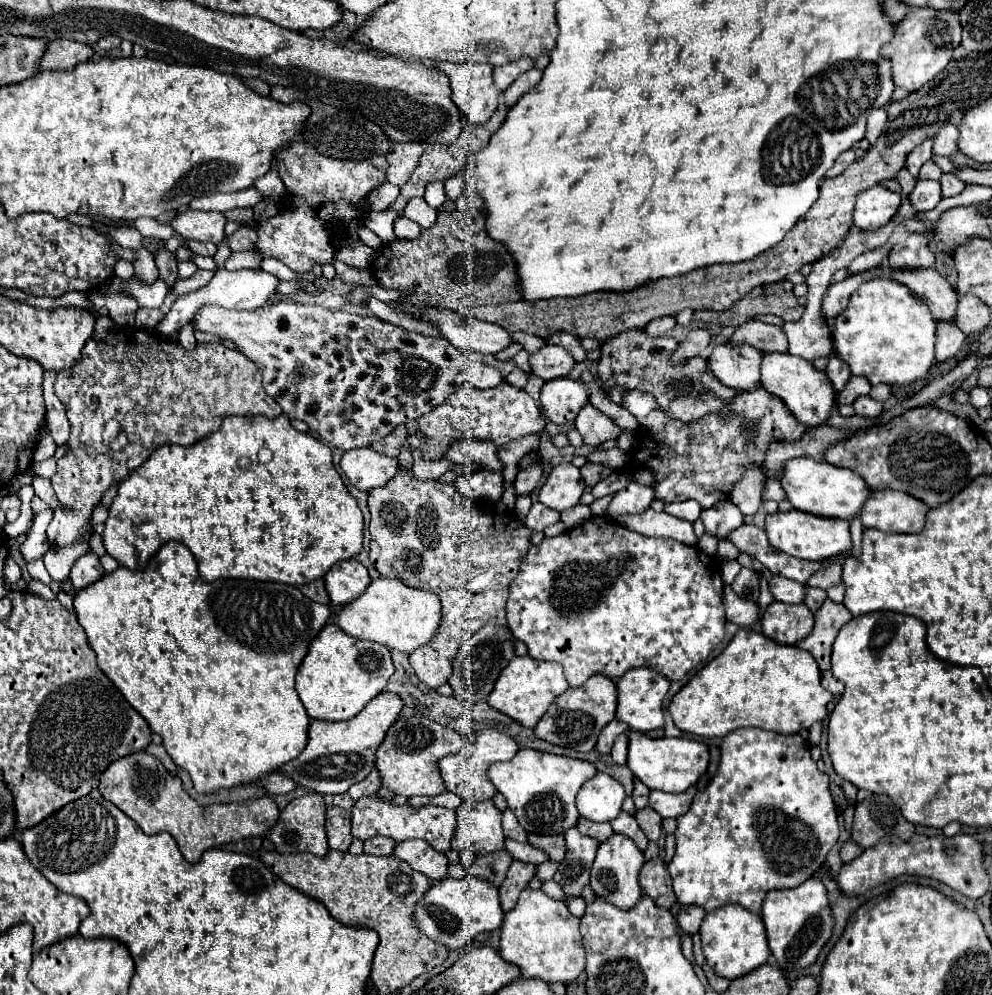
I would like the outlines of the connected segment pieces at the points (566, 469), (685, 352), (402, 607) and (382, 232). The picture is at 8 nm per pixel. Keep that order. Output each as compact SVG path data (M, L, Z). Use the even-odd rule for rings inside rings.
M559 463L549 473L545 485L539 491L539 501L555 511L565 511L579 503L579 497L585 489L581 483L581 473L571 463Z
M697 327L697 329L691 329L687 339L683 343L679 343L679 349L677 353L673 355L673 363L681 363L689 357L695 357L699 355L711 341L711 331L705 329L705 327Z
M377 577L369 583L363 595L341 607L335 607L331 617L337 627L341 627L347 635L355 639L381 643L389 647L389 651L413 653L417 647L425 645L437 631L441 619L441 605L437 595L429 591L407 587L397 579Z
M381 211L381 213L369 213L365 217L365 227L369 227L373 233L376 233L383 244L395 241L395 233L393 233L393 221L399 215L395 215L393 211Z

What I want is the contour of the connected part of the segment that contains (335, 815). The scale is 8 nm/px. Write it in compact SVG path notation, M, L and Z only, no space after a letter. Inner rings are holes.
M327 807L325 815L325 829L327 829L327 839L329 847L337 851L347 851L351 843L351 819L349 811L343 807Z

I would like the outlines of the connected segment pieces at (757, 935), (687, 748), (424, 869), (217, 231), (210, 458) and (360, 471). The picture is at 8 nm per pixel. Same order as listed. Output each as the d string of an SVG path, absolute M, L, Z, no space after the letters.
M733 903L719 907L717 911L709 911L701 923L699 933L701 933L703 953L707 963L713 967L717 975L727 979L737 979L747 971L757 969L759 965L767 963L767 957L771 955L767 947L765 925L761 915L745 911L745 907L737 907Z
M629 731L627 735L629 735L627 765L633 771L633 775L639 777L649 789L681 793L687 787L695 785L697 779L707 771L709 749L705 743L685 739L685 737L681 737L681 739L673 739L673 737L651 739L651 737L637 733L637 731Z
M401 841L395 845L393 851L395 857L407 861L415 871L431 877L431 881L439 881L447 875L447 865L449 859L445 857L445 853L441 851L433 851L433 847L429 847L425 841Z
M187 209L173 221L173 229L181 233L185 239L195 239L195 241L211 241L211 243L221 243L225 239L225 225L227 217L219 211L191 211Z
M283 413L277 419L265 419L261 415L257 417L225 417L221 429L209 433L209 439L203 437L199 443L193 443L189 447L181 445L163 445L159 447L139 469L131 471L129 477L119 485L117 497L113 505L109 507L109 517L105 521L105 531L103 531L103 543L107 553L119 561L119 565L129 567L129 569L143 569L149 561L149 557L159 551L159 547L167 541L181 541L185 543L191 553L197 559L199 565L199 575L205 581L215 581L215 579L255 579L255 581L277 581L277 583L289 583L289 585L303 585L309 581L315 581L323 577L331 565L343 559L351 559L361 551L363 543L363 515L357 505L357 501L349 495L341 475L333 467L331 461L331 449L325 447L321 441L315 437L295 431L289 423L289 417Z
M363 447L343 453L339 467L357 489L369 491L373 487L383 487L391 477L395 477L399 463L395 457Z

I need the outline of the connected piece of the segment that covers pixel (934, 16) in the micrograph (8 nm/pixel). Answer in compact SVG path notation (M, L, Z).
M911 7L903 21L897 23L895 37L889 45L881 47L881 55L893 63L893 81L907 91L921 89L927 81L939 75L951 61L953 49L961 43L961 23L955 11L933 11L929 7Z

